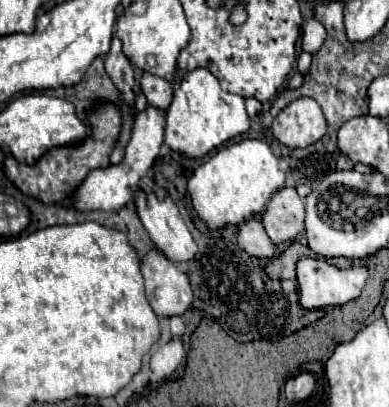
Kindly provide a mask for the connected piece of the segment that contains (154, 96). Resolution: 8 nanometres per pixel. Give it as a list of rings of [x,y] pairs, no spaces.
[[[143,73],[141,91],[145,93],[145,97],[151,105],[161,107],[161,109],[167,109],[171,103],[171,97],[173,97],[173,85],[151,73]]]

